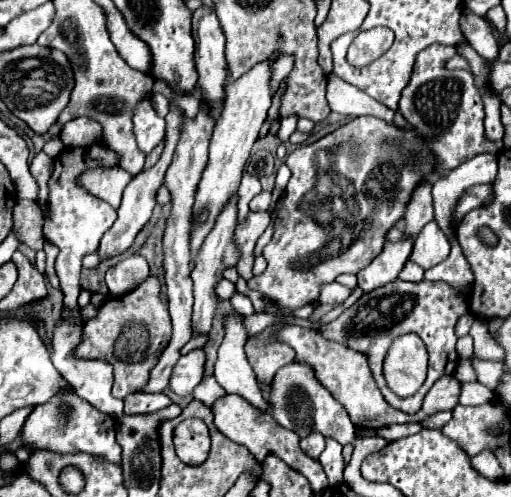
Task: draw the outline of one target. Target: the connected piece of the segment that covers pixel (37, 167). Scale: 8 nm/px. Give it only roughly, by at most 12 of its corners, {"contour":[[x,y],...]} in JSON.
{"contour":[[43,151],[30,163],[38,183],[36,203],[44,207],[48,199],[46,181],[52,173],[52,159]]}

